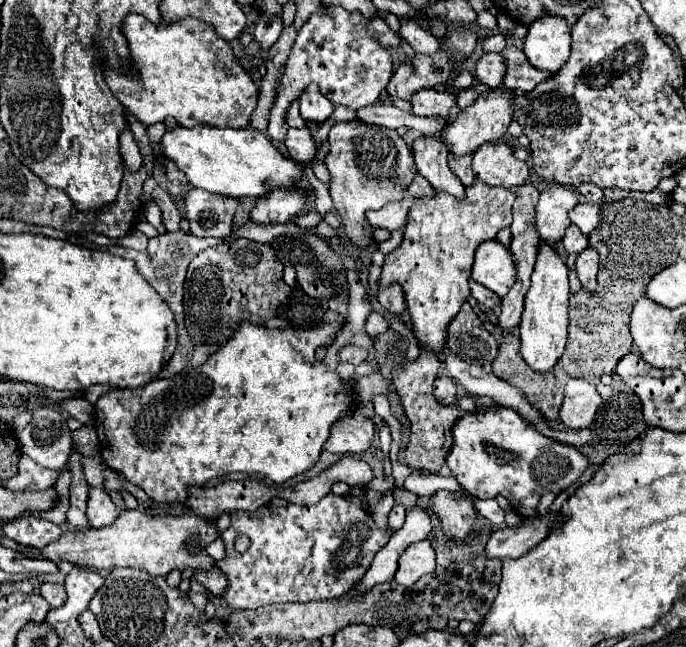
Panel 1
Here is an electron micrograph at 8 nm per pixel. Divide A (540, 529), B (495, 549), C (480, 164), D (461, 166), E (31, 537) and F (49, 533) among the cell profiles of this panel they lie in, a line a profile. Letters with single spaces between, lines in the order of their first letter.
A B
C
D
E F

